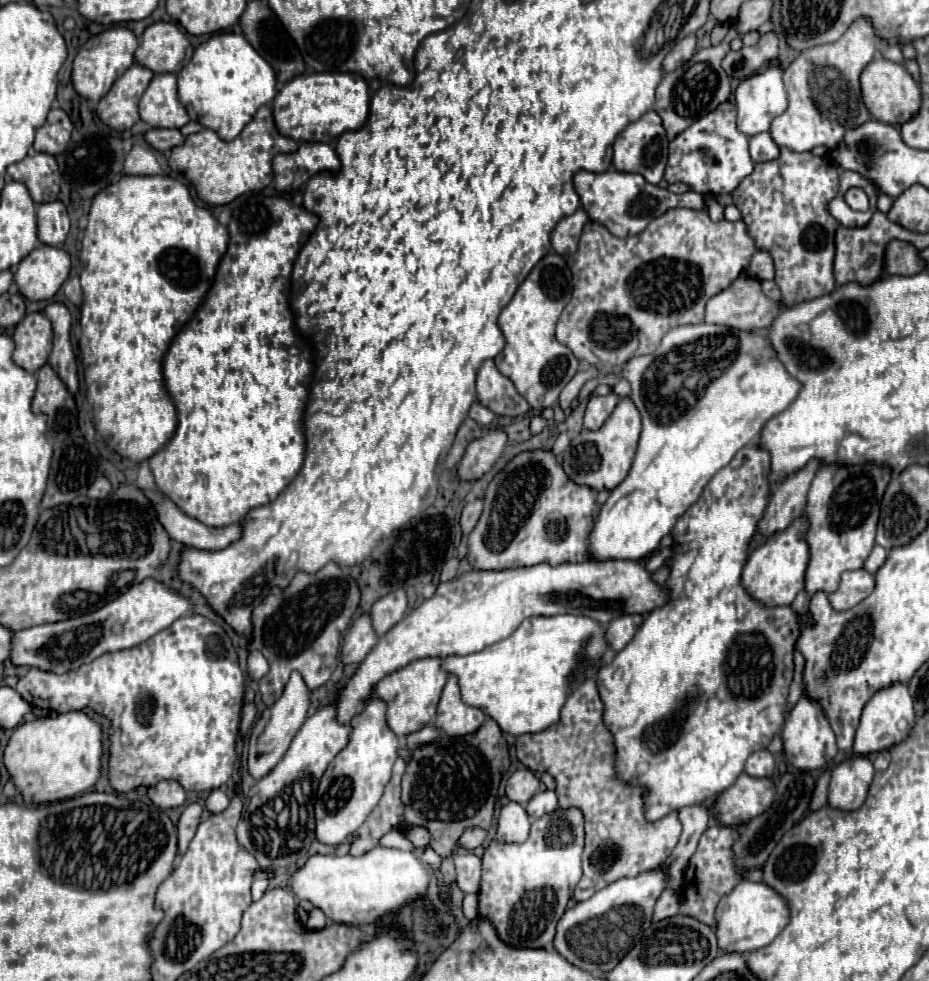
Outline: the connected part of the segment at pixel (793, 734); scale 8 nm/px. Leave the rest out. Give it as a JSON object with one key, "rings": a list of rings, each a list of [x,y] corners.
{"rings":[[[802,695],[794,709],[790,711],[784,731],[782,731],[782,741],[784,741],[784,755],[786,759],[804,771],[816,771],[824,767],[834,755],[836,755],[836,739],[830,729],[828,717],[824,713],[824,707],[820,705],[818,699],[812,699],[808,695]]]}

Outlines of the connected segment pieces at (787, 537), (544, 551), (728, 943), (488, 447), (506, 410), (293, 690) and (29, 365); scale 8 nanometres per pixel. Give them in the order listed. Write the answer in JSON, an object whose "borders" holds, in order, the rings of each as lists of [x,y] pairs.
{"borders":[[[[800,515],[784,531],[776,531],[750,553],[742,573],[742,585],[754,599],[758,599],[768,607],[790,605],[796,593],[804,589],[804,573],[810,559],[810,549],[808,549],[808,543],[804,541],[808,525],[810,523],[806,515]]],[[[522,451],[510,459],[486,487],[484,513],[468,537],[468,563],[472,569],[514,569],[538,563],[560,565],[566,561],[578,563],[590,559],[590,531],[598,519],[598,513],[600,505],[596,503],[596,491],[572,483],[552,451]]],[[[742,881],[734,887],[732,893],[720,899],[716,907],[716,937],[722,951],[736,951],[736,953],[752,953],[762,949],[774,941],[774,937],[788,925],[790,921],[790,905],[788,901],[768,887],[766,883]]],[[[490,429],[480,439],[474,439],[466,449],[466,455],[458,463],[458,477],[464,481],[472,481],[488,473],[504,451],[506,441],[508,435],[502,429]]],[[[492,359],[484,361],[484,365],[480,367],[476,387],[480,403],[498,415],[516,417],[530,411],[528,401],[516,391],[514,383],[496,369]]],[[[294,671],[290,675],[290,681],[288,681],[282,697],[274,705],[266,707],[256,717],[256,721],[252,725],[250,739],[248,739],[248,761],[246,761],[246,767],[248,767],[248,771],[250,771],[250,775],[254,779],[262,779],[264,775],[268,775],[278,765],[278,761],[286,753],[292,737],[298,733],[298,729],[302,727],[302,723],[304,723],[304,719],[308,715],[310,695],[312,695],[312,691],[306,687],[302,675],[298,671]]],[[[44,313],[26,315],[12,335],[16,343],[14,363],[28,373],[36,373],[48,359],[52,349],[52,327]]]]}

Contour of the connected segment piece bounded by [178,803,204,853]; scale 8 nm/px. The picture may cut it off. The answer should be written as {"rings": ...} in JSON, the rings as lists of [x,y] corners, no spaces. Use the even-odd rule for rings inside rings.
{"rings":[[[190,803],[184,809],[184,813],[178,821],[178,849],[180,849],[180,853],[184,853],[188,849],[188,843],[192,841],[192,837],[196,833],[196,827],[200,823],[202,811],[204,811],[204,807],[200,803]]]}

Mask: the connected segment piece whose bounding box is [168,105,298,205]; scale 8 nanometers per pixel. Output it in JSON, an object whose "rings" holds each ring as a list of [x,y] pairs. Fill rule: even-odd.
{"rings":[[[264,105],[256,111],[256,115],[242,129],[242,133],[228,143],[222,141],[212,129],[202,129],[194,135],[188,135],[184,145],[172,149],[168,157],[168,165],[170,169],[182,173],[192,183],[198,197],[206,205],[226,205],[244,193],[260,191],[268,187],[274,177],[272,159],[278,153],[292,153],[296,151],[296,147],[298,143],[294,139],[282,137],[276,131],[272,109]]]}

